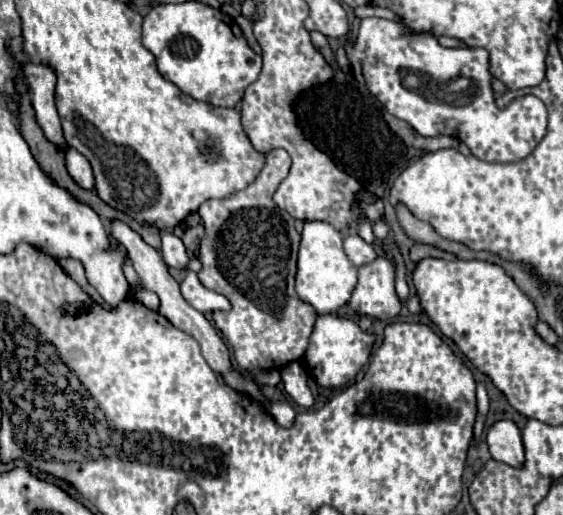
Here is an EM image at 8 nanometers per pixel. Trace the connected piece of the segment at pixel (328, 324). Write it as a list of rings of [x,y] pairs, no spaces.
[[[318,315],[316,317],[316,323],[314,323],[314,329],[312,329],[312,335],[310,335],[308,349],[304,353],[306,373],[310,377],[314,377],[320,387],[328,387],[328,389],[344,387],[368,363],[374,341],[376,341],[376,335],[374,333],[362,331],[358,327],[358,323],[352,321],[352,319],[348,319],[348,317]]]

